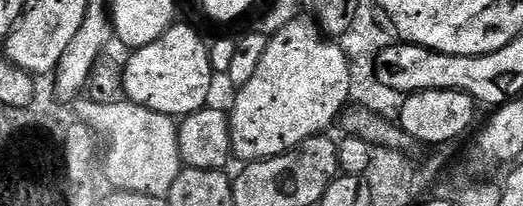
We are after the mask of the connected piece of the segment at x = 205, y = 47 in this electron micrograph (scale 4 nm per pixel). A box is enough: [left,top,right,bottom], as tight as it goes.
[123,23,211,119]

